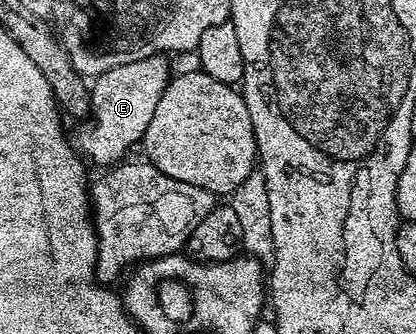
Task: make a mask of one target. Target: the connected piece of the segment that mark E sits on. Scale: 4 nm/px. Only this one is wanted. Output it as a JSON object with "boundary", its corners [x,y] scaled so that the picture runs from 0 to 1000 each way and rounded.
{"boundary":[[[389,165],[327,177],[327,189],[298,189],[288,201],[255,207],[224,234],[216,269],[216,338],[226,365],[207,362],[188,386],[183,443],[209,485],[228,482],[243,500],[264,500],[291,485],[303,458],[325,431],[339,425],[341,407],[356,392],[356,368],[365,368],[365,341],[375,332],[375,308],[385,308],[385,284],[399,269],[399,254],[413,228],[401,174]]]}

